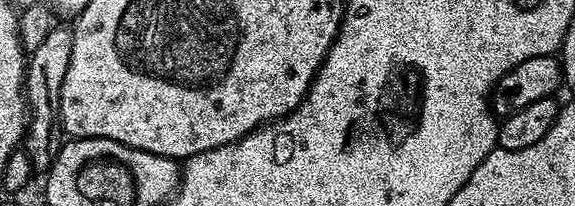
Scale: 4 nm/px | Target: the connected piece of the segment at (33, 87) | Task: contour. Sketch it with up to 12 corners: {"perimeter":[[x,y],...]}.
{"perimeter":[[54,25],[25,64],[23,149],[38,172],[57,153],[73,33]]}

